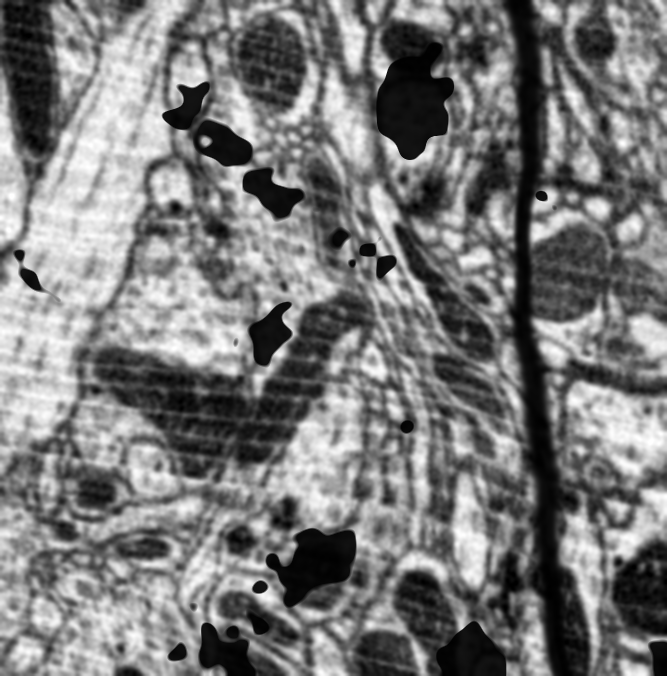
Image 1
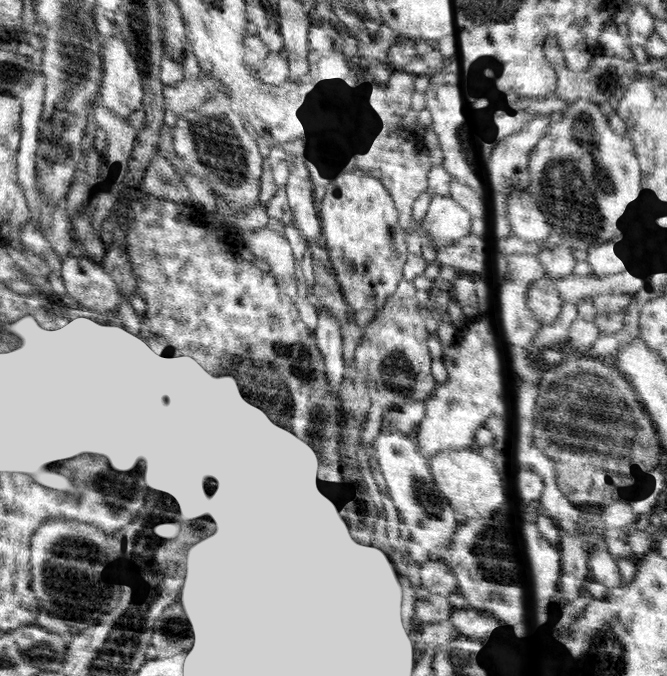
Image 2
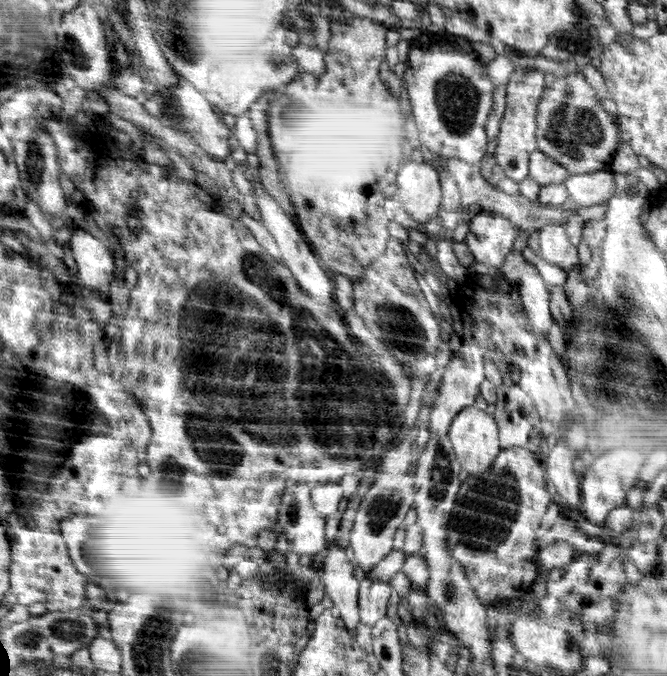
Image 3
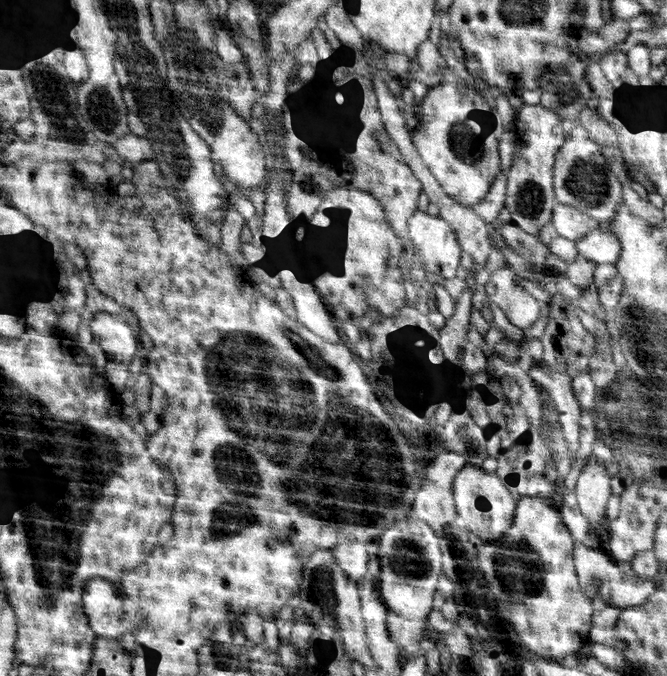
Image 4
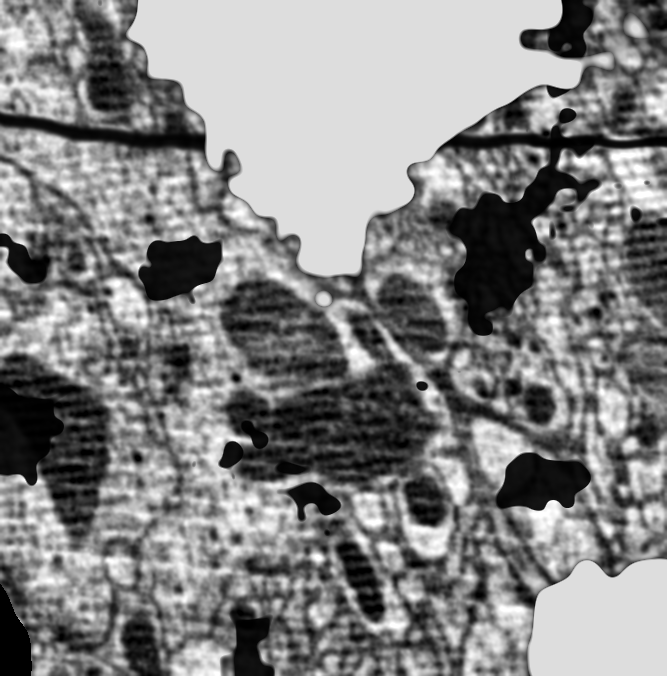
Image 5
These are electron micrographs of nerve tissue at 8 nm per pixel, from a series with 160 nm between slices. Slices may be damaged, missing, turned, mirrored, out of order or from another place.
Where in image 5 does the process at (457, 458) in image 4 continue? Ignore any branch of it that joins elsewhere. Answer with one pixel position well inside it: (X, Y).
(456, 470)

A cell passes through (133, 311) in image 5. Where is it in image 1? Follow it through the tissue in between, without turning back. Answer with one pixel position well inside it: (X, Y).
(173, 185)

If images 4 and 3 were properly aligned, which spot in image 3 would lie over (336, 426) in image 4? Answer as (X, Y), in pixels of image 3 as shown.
(317, 373)

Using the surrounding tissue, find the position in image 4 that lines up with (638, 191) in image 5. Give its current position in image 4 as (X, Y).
(629, 251)

